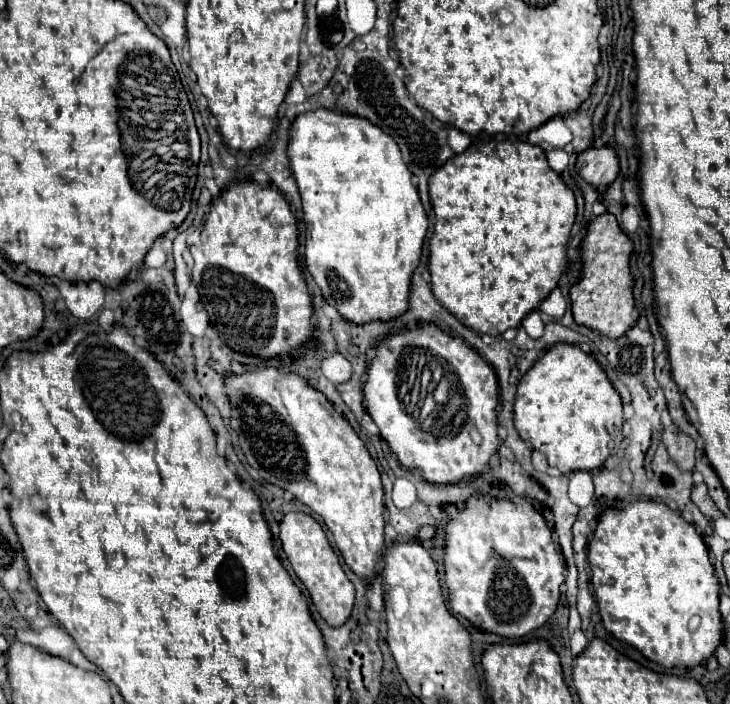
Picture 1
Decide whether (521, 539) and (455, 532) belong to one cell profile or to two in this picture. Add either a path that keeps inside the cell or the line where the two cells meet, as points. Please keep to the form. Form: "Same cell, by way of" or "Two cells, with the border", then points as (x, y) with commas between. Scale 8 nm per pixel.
Same cell, by way of (489, 528)

